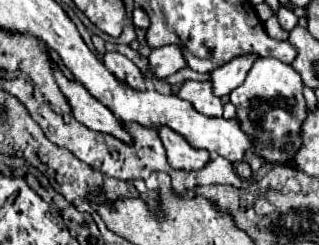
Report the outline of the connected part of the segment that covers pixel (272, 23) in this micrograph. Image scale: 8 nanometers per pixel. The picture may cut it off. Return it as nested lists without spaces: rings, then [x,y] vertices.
[[[272,16],[264,26],[266,26],[268,36],[270,36],[270,38],[274,38],[274,40],[288,40],[288,36],[290,36],[290,32],[288,32],[288,30],[284,30],[284,28],[280,26],[280,22],[278,22],[278,18],[276,18],[276,16]]]

